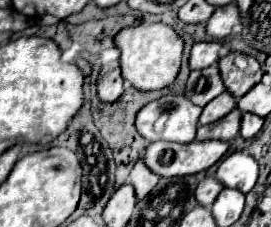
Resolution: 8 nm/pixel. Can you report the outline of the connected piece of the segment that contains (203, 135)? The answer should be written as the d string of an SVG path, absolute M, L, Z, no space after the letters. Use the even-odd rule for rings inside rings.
M240 109L230 111L230 115L222 117L214 125L204 125L198 127L198 141L208 141L208 139L220 139L220 141L232 141L240 133Z

